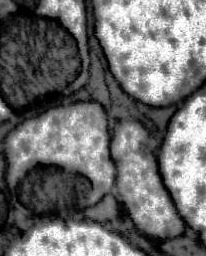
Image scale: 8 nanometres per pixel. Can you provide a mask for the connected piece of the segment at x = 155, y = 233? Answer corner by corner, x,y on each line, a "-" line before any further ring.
123,120
113,132
111,158
117,168
117,192
119,192
117,200
127,210
139,234
153,240
177,238
183,234
185,222
177,214
169,198
169,192
161,182
161,176
157,172
157,158
155,158
155,152
147,146
147,138
149,138
149,132
137,120

